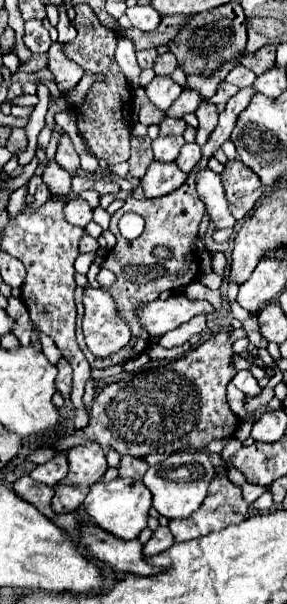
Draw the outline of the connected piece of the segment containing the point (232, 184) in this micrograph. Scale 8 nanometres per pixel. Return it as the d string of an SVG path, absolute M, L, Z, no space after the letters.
M228 162L224 172L220 174L226 200L230 206L230 214L240 222L254 208L254 204L262 198L262 182L260 178L242 162Z

